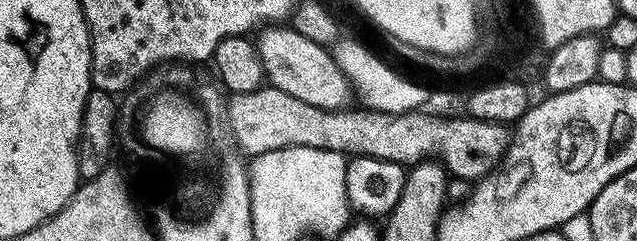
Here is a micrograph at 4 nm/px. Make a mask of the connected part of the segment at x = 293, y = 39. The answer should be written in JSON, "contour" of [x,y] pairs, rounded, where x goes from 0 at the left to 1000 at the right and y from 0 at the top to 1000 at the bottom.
{"contour":[[[441,95],[411,116],[402,141],[400,183],[421,349],[427,365],[451,378],[451,394],[463,394],[463,411],[476,411],[476,427],[509,452],[540,452],[549,432],[548,336],[523,257],[523,224],[512,191],[482,162],[482,145],[469,145],[466,120]]]}

